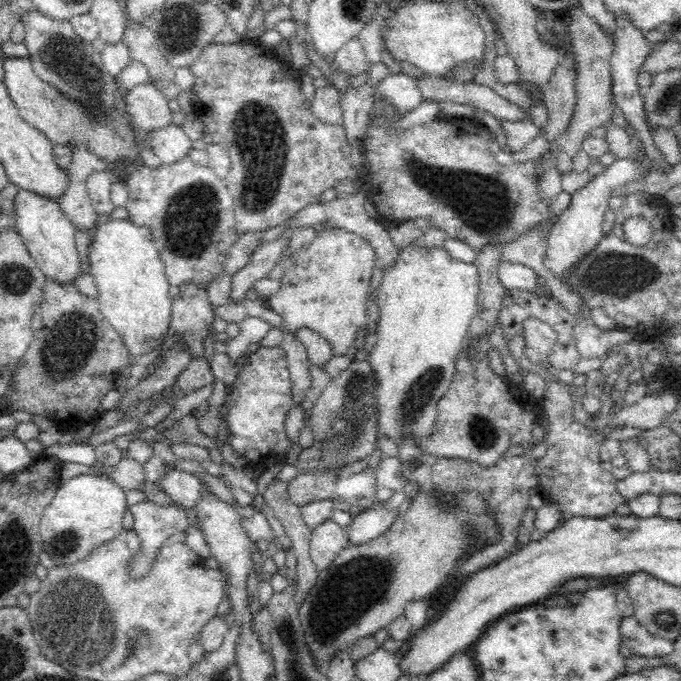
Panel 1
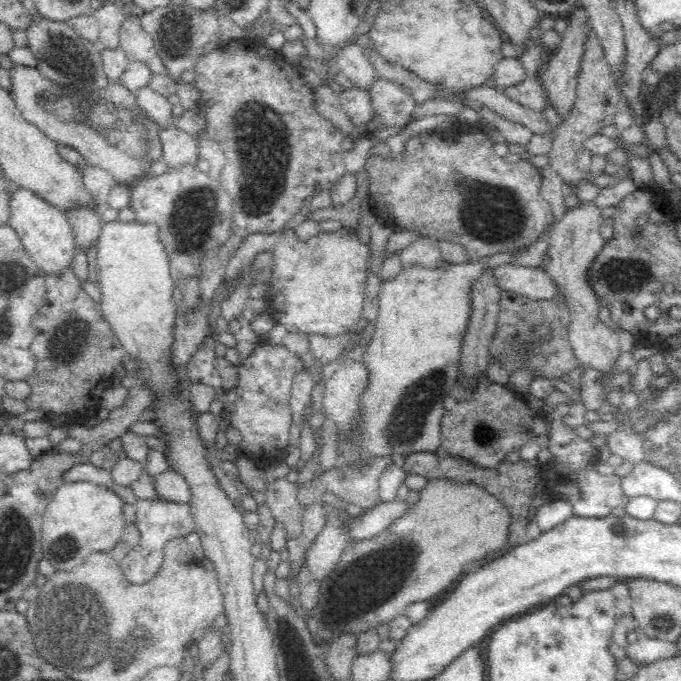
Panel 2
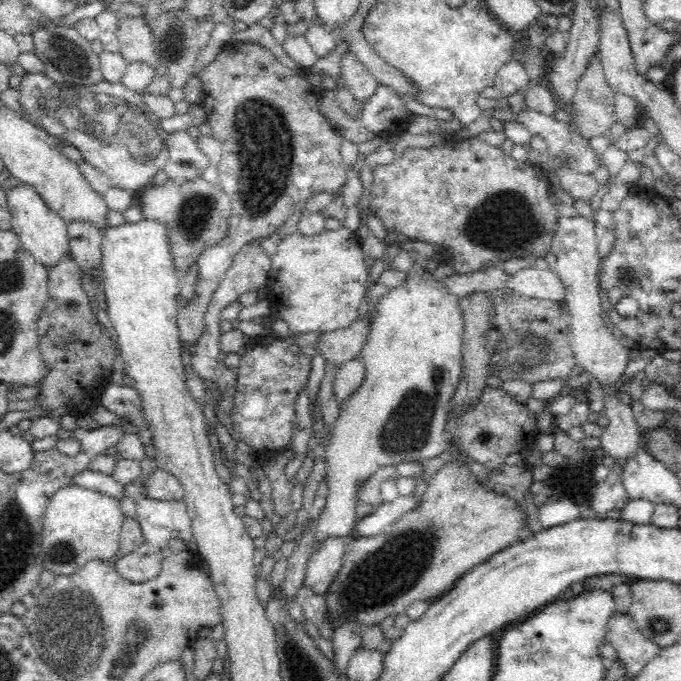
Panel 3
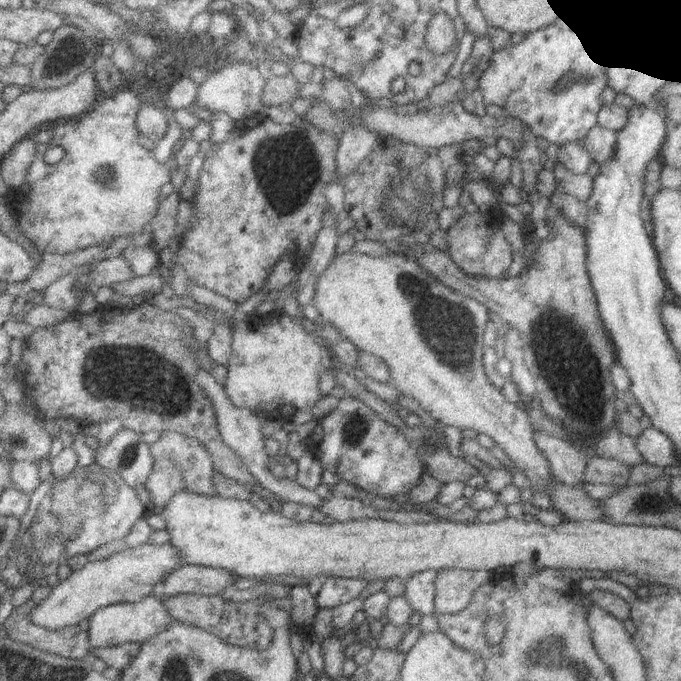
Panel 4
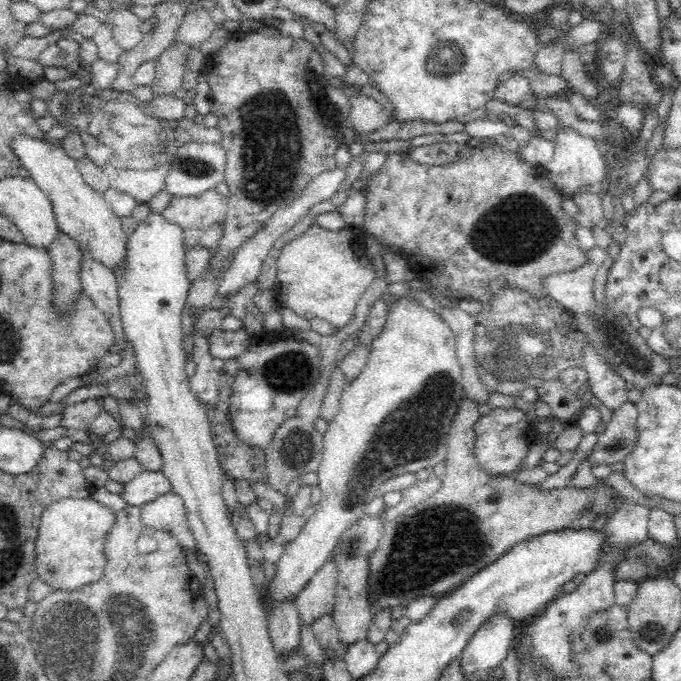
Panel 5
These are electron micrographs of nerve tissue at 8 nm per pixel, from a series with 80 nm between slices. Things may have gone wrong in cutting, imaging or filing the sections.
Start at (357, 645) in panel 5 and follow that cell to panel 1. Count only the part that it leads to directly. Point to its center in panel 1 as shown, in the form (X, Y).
(380, 670)

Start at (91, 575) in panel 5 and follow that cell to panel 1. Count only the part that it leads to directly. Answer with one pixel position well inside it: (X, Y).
(89, 510)

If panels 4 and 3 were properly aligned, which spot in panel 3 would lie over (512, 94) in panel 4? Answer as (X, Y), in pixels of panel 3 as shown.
(653, 418)

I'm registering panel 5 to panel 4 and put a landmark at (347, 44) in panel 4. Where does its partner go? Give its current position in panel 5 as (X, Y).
(649, 246)

